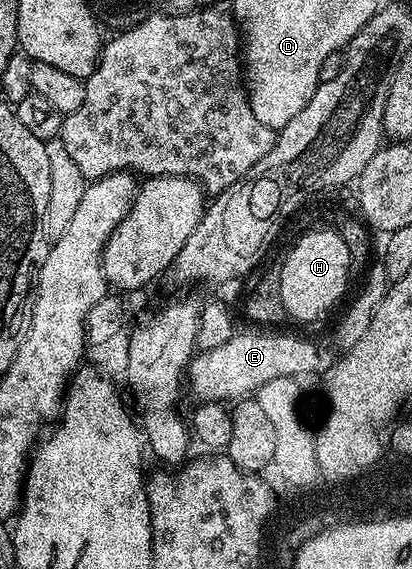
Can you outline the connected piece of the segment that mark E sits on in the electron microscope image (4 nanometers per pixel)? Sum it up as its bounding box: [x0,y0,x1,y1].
[187,331,330,403]

